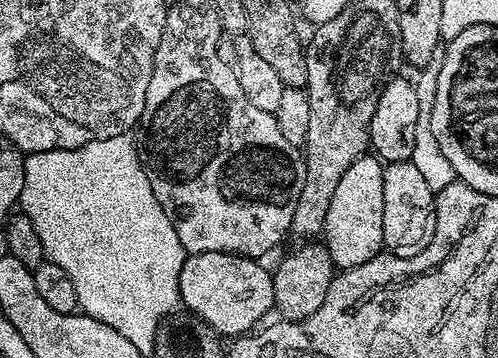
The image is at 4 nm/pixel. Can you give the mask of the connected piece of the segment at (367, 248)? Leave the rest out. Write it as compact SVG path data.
M365 154L357 158L346 174L339 179L327 211L322 243L327 248L337 269L357 268L362 262L381 255L382 238L382 178L384 164L375 155Z

